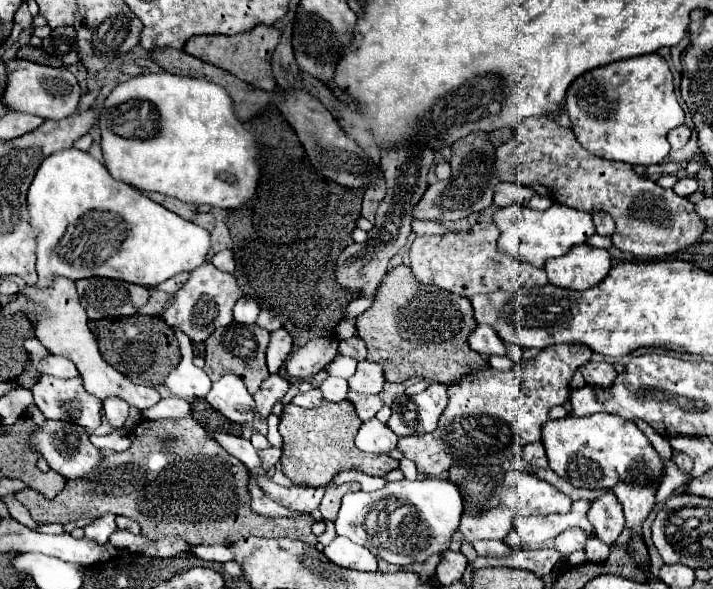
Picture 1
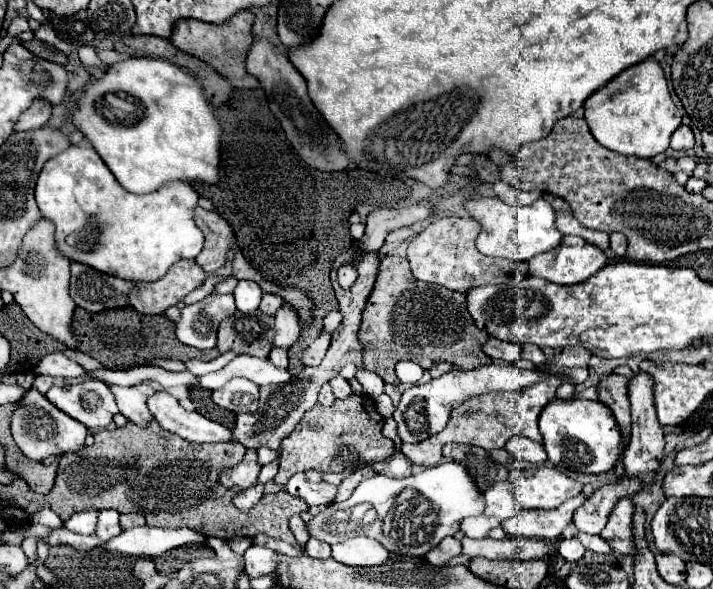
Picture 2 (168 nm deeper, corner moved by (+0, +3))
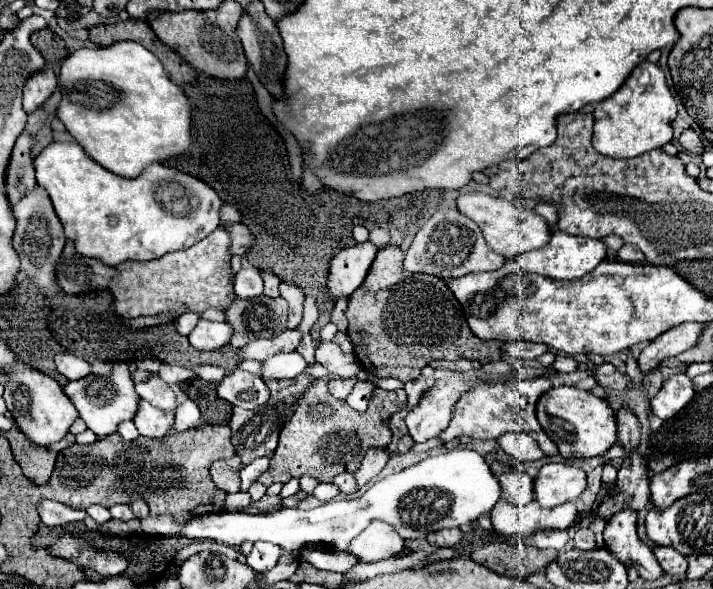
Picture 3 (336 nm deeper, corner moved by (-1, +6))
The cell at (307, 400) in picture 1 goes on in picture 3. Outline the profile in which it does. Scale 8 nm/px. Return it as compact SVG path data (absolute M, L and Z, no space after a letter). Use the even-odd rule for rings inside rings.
M336 378L336 380L330 382L330 394L332 394L334 398L344 400L344 398L352 392L352 386L354 386L354 384L356 384L354 380L340 380L340 378Z

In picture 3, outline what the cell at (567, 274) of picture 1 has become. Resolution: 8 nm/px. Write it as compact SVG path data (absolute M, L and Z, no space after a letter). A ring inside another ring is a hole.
M552 230L548 246L542 246L540 250L518 254L516 262L518 262L520 268L524 268L528 272L536 272L536 274L542 274L542 276L548 276L548 278L556 278L556 280L570 280L570 278L586 276L604 258L606 258L606 246L604 246L602 240L570 236L570 234L564 234L562 230Z

